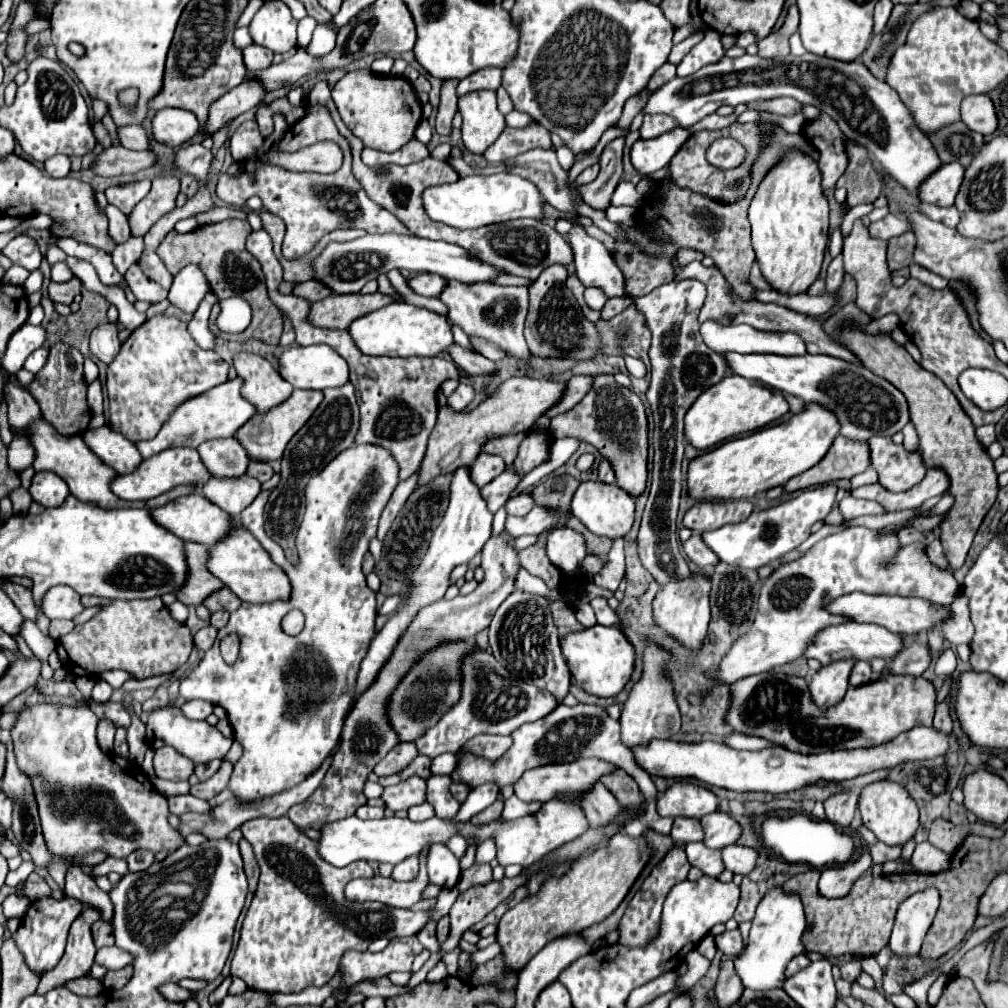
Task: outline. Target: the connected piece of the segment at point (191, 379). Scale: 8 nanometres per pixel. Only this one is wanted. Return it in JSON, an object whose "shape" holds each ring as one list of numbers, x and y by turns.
{"shape":[[160,312,130,334,120,354,108,366,106,388,110,398,110,428,130,442,150,440,178,404,226,380,228,364,216,352,198,348,182,320]]}

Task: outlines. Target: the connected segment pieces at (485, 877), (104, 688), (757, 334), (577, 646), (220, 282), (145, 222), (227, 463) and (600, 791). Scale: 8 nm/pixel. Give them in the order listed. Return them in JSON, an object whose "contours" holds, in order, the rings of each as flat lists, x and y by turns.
{"contours":[[[472,864,466,872,462,872,460,882,458,882,458,890,468,890,468,886,474,884,484,884,492,880,492,868,490,864]],[[96,680,96,686,92,690,92,700,106,704,106,702,110,702,110,696,112,696,112,686,104,680]],[[704,322,700,326,704,344,714,352,738,354,778,354,778,356,804,356,806,342,796,332,762,332,752,326,720,326]],[[596,624,582,632,570,632,560,640,560,648,566,658,572,680,582,690,594,696,616,696,626,686,634,670,634,648,616,626,608,628]],[[224,220,218,224,208,224,208,226,198,226,196,230,188,234,180,234,176,230,168,232,168,236,162,240,162,246,158,246,156,254,162,258,170,274,178,274,184,266,196,264,204,270,204,276,210,282,210,288,218,294,218,298,230,298,230,296,240,296,244,298,250,308,252,308,252,322,250,326,240,332,240,334,226,334,216,328,216,318,220,312,220,306,216,304,210,314,210,330,226,340,248,340,248,338,258,338,266,344,278,344,280,334,282,334,282,318,278,308,272,304,268,298,268,290,264,284,264,274,262,268,256,260,252,260,252,254,246,250,244,240,252,232,250,224,246,220]],[[174,176,154,178,154,186,144,200,128,216,132,236,144,236,150,226,162,218,166,212,176,208,176,196,180,192,180,180]],[[222,438,210,440,198,446,200,458,208,472,218,478,226,476,242,476,250,464,246,450,240,446,236,438]],[[596,782,584,796,576,800,576,804,584,808,590,828,600,828,600,824,608,824,608,820,614,820,620,814,618,800,602,782]]]}

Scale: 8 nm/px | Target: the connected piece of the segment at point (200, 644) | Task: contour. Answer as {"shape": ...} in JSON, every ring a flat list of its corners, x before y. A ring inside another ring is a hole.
{"shape":[[206,626,194,634,194,644,200,650,210,650,214,640,216,640,216,628,212,628,212,626]]}

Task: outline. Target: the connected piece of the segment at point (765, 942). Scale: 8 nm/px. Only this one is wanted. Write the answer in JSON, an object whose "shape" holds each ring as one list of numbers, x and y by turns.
{"shape":[[782,886,770,888,756,908,746,952,734,960,736,972,742,980,742,984,752,990,782,988,786,964,794,956,806,952,806,948,802,944,804,928,806,928,806,918,804,918,800,896,796,892,786,892]]}

